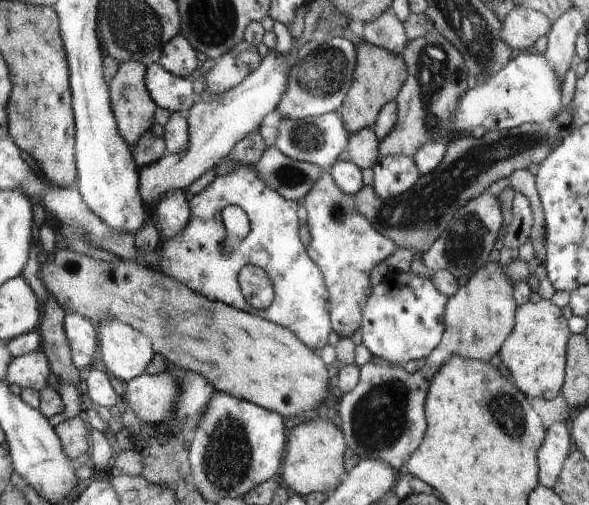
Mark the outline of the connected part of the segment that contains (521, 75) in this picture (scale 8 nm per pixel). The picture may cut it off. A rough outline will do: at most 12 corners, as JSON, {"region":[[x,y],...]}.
{"region":[[528,50],[461,97],[455,129],[561,112],[561,75]]}

